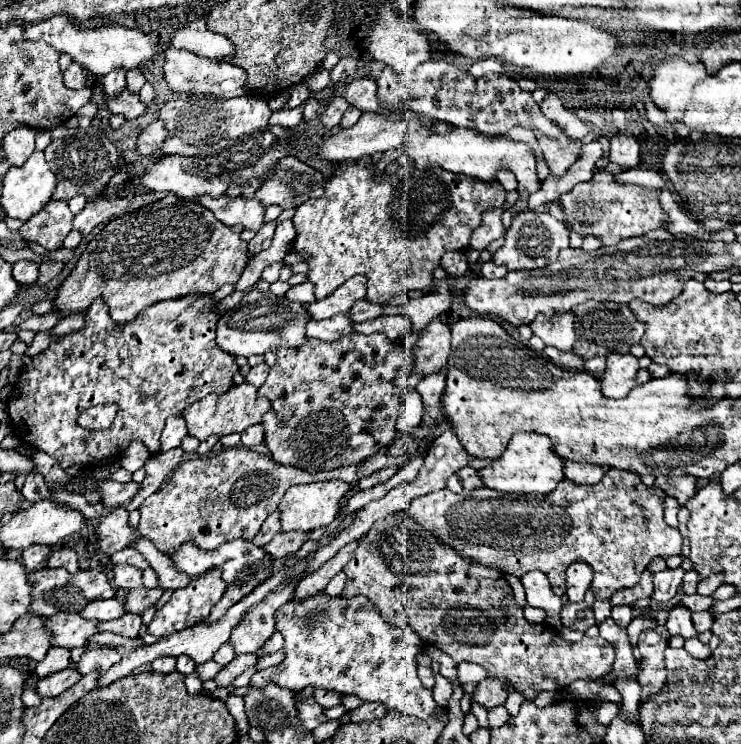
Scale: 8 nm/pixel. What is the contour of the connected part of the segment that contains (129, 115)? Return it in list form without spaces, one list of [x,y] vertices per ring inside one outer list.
[[[127,89],[119,95],[117,101],[109,101],[109,111],[115,113],[115,115],[123,115],[127,121],[129,119],[135,119],[139,115],[145,113],[147,105],[139,101],[139,95],[133,95],[133,93],[127,93]]]

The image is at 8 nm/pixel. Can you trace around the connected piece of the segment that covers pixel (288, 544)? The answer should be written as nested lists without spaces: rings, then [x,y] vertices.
[[[291,531],[291,533],[277,533],[267,545],[265,545],[265,551],[271,553],[273,557],[283,557],[291,551],[297,551],[303,541],[305,541],[305,535],[307,533],[299,533],[299,531]]]

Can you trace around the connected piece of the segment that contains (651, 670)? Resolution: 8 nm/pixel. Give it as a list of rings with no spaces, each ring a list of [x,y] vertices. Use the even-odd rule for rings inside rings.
[[[643,631],[639,635],[639,651],[643,661],[639,663],[637,679],[643,687],[641,701],[655,695],[665,685],[665,665],[663,665],[663,649],[667,647],[667,639],[661,639],[655,631]]]

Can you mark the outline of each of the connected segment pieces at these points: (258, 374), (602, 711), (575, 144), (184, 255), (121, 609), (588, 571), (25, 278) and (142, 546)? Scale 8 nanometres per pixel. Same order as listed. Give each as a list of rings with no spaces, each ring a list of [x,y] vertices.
[[[261,363],[261,365],[257,365],[257,367],[251,367],[251,371],[249,371],[249,375],[245,377],[245,381],[251,383],[251,385],[255,385],[255,387],[259,389],[259,387],[265,383],[267,373],[269,373],[269,365],[267,365],[267,363]]]
[[[605,701],[605,703],[599,705],[597,717],[599,717],[599,721],[603,721],[603,725],[609,725],[609,723],[615,719],[615,713],[617,713],[617,711],[619,711],[619,705]]]
[[[534,130],[534,133],[537,141],[539,141],[539,147],[543,151],[543,157],[549,163],[551,173],[553,175],[563,175],[573,165],[573,161],[577,159],[581,143],[579,141],[571,141],[571,145],[567,149],[561,149],[557,145],[557,141],[553,141],[551,137],[547,137],[547,135],[537,130]]]
[[[167,195],[151,205],[113,219],[89,241],[75,269],[59,287],[55,299],[57,309],[63,315],[71,315],[75,311],[85,311],[95,297],[103,297],[111,309],[111,319],[115,323],[127,323],[157,301],[177,299],[189,293],[211,295],[225,283],[235,285],[249,261],[247,243],[239,239],[239,233],[241,229],[223,225],[219,219],[215,219],[215,215],[211,215],[209,209],[205,209],[201,203],[195,203],[195,199]]]
[[[119,597],[91,601],[91,605],[87,605],[87,607],[83,609],[83,617],[87,617],[87,619],[97,619],[97,621],[119,619],[123,613],[125,613],[125,603],[123,603]]]
[[[583,561],[571,563],[571,567],[566,571],[566,595],[571,603],[583,601],[583,595],[589,589],[591,579],[593,579],[593,569],[587,563]]]
[[[17,261],[13,263],[13,277],[21,285],[35,283],[39,277],[39,265],[33,261]]]
[[[139,535],[139,539],[135,539],[135,549],[139,549],[139,553],[147,559],[147,563],[155,569],[159,585],[163,589],[179,589],[183,585],[187,585],[191,581],[191,577],[187,577],[183,571],[179,571],[173,563],[173,559],[169,555],[163,555],[155,549],[155,545],[151,545],[151,541],[143,539]]]

